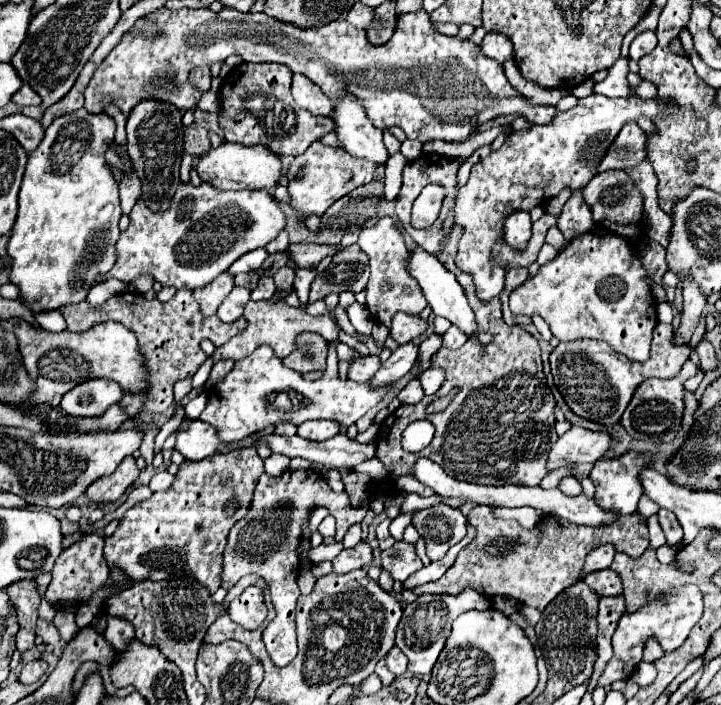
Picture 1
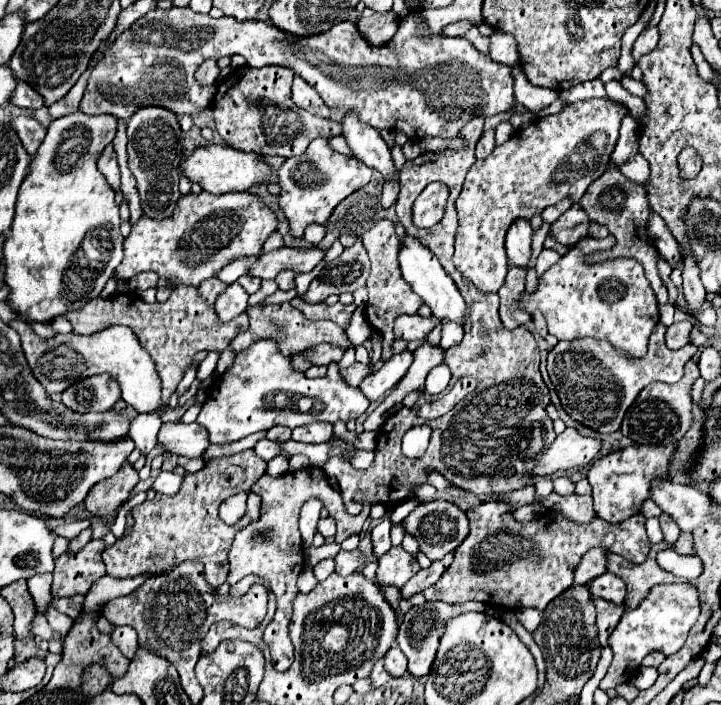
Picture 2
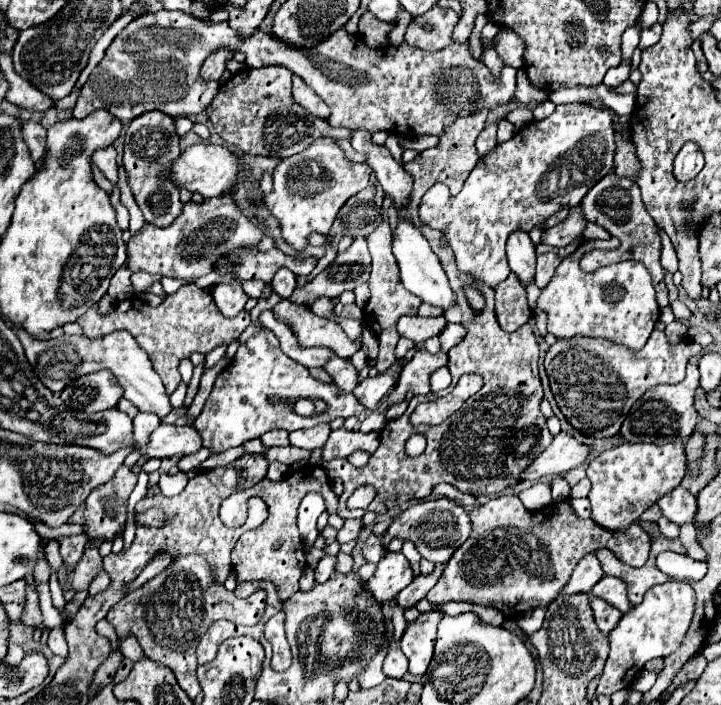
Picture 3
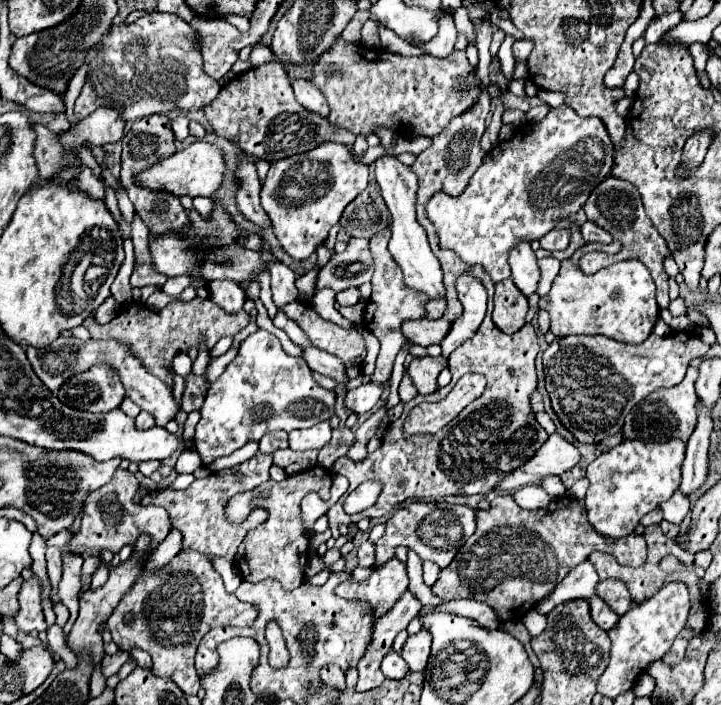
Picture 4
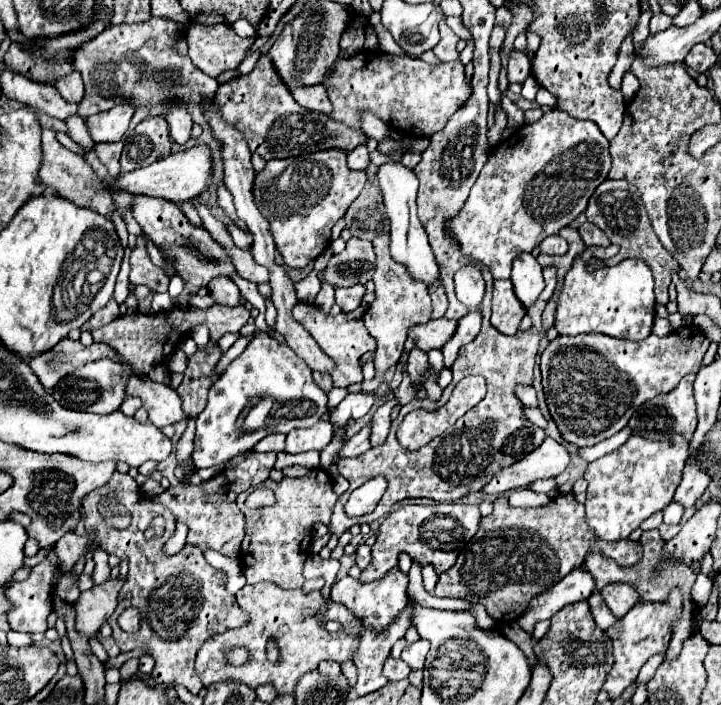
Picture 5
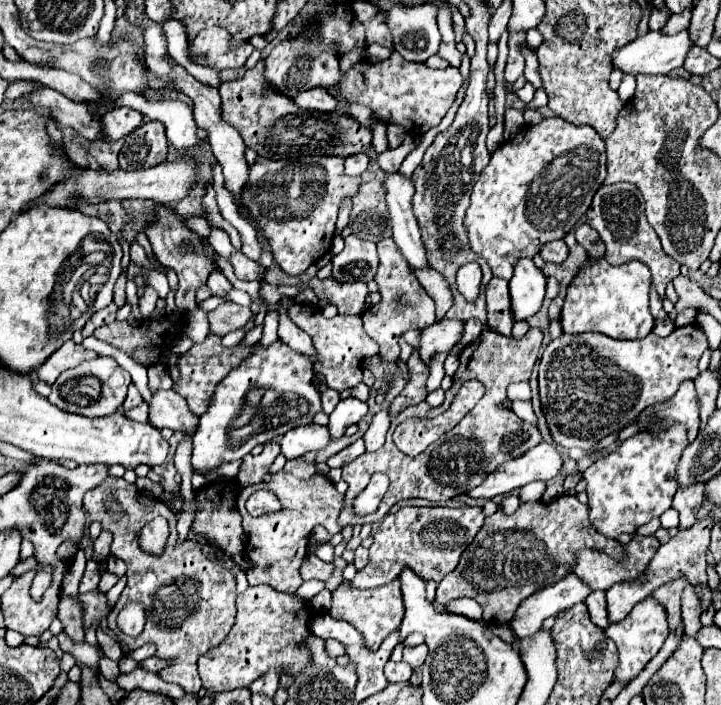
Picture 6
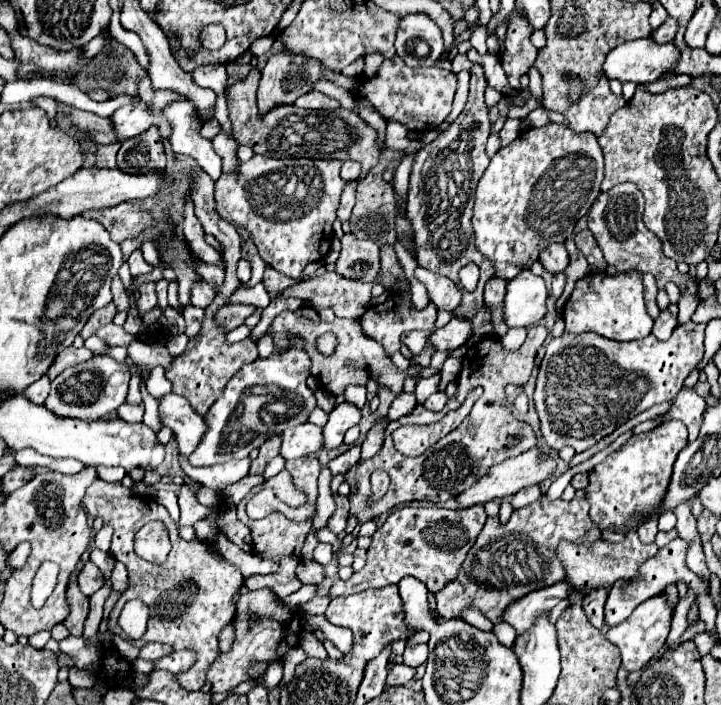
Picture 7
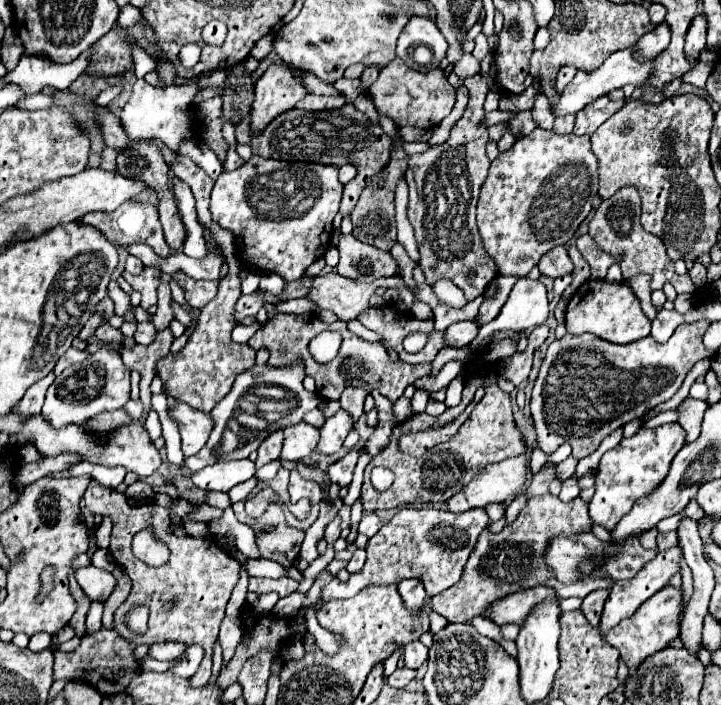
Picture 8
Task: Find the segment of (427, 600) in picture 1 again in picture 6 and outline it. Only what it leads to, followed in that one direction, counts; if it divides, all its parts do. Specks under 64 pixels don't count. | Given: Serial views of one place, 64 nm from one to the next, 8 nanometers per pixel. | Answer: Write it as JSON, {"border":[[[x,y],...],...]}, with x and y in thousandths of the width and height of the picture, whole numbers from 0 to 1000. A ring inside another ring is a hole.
{"border":[[[583,913],[583,916],[574,916],[574,919],[560,919],[560,939],[566,939],[577,950],[577,948],[583,948],[588,942],[591,928],[594,928],[591,913]]]}

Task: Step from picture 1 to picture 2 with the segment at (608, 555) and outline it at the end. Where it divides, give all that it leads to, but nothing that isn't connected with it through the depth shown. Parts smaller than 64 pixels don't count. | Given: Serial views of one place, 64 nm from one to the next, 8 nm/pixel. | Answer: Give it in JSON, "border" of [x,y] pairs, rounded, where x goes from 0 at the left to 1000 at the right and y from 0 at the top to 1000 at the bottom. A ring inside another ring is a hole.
{"border":[[[821,777],[807,797],[799,806],[796,814],[796,831],[802,828],[816,828],[821,820],[832,817],[835,811],[840,811],[840,800],[843,800],[843,789],[840,789],[840,777]]]}

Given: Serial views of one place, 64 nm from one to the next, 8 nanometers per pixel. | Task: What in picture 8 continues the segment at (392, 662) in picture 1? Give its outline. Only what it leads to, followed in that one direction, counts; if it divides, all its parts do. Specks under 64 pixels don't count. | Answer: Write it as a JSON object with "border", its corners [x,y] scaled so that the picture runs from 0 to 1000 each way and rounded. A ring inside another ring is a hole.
{"border":[[[549,948],[546,950],[546,956],[541,956],[538,962],[535,962],[535,967],[541,970],[541,973],[546,973],[546,976],[560,976],[571,962],[577,959],[577,950],[569,950],[569,948]]]}

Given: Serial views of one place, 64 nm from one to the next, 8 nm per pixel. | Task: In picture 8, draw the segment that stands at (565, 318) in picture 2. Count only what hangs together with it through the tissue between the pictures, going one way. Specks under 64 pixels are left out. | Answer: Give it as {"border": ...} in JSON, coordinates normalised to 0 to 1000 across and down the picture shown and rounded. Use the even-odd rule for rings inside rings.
{"border":[[[816,397],[791,423],[785,437],[785,468],[791,474],[827,474],[852,488],[874,488],[902,474],[904,457],[893,448],[888,426],[882,426],[871,400],[843,400],[843,397]]]}

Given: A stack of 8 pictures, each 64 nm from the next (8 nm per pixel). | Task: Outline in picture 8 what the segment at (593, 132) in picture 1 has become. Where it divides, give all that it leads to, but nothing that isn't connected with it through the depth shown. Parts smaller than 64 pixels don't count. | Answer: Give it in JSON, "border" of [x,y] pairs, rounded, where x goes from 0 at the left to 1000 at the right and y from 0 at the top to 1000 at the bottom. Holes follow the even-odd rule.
{"border":[[[741,182],[738,190],[718,196],[707,213],[693,216],[693,221],[680,233],[677,250],[666,267],[660,309],[669,349],[688,372],[696,391],[724,394],[746,374],[752,360],[757,360],[768,349],[782,349],[796,335],[804,315],[821,298],[821,281],[827,275],[829,227],[821,216],[818,193],[774,190],[768,184]]]}

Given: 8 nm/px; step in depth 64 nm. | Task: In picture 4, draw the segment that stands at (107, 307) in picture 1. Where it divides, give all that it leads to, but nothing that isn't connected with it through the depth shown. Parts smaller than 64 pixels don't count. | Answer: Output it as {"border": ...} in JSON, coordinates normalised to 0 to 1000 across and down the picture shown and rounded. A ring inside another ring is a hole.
{"border":[[[272,420],[261,428],[258,426],[241,426],[219,443],[208,440],[202,431],[189,428],[189,431],[175,434],[150,460],[136,460],[130,454],[130,448],[122,448],[122,454],[117,454],[117,462],[122,465],[125,477],[133,479],[133,482],[144,482],[144,479],[175,482],[183,491],[183,496],[189,499],[189,505],[197,508],[202,522],[211,525],[214,533],[219,533],[227,545],[233,545],[239,550],[241,548],[241,533],[244,533],[244,528],[239,522],[239,513],[241,513],[244,502],[261,499],[266,491],[277,494],[280,485],[291,496],[305,479],[327,477],[336,465],[344,462],[344,457],[347,457],[344,443],[333,440],[327,445],[313,445],[294,426]]]}

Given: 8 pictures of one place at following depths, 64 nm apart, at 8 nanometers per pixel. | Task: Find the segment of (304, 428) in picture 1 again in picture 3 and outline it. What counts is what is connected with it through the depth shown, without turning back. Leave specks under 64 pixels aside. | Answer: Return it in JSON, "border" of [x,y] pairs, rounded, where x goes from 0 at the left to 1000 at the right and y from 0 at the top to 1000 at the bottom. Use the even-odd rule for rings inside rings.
{"border":[[[441,601],[427,610],[408,610],[408,613],[402,613],[402,630],[413,633],[413,635],[436,638],[436,635],[444,635],[452,630],[455,616],[458,616],[458,601]]]}

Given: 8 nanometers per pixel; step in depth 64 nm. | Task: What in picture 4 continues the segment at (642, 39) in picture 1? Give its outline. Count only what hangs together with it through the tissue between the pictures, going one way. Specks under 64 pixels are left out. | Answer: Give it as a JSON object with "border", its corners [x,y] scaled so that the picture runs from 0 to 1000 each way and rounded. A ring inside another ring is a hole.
{"border":[[[938,14],[938,17],[932,17],[932,20],[921,20],[921,23],[907,26],[907,28],[899,34],[899,40],[896,40],[893,51],[890,51],[893,60],[896,60],[896,62],[913,60],[913,57],[921,51],[921,45],[926,45],[926,40],[935,40],[940,31],[946,31],[946,17],[943,17],[943,14]]]}

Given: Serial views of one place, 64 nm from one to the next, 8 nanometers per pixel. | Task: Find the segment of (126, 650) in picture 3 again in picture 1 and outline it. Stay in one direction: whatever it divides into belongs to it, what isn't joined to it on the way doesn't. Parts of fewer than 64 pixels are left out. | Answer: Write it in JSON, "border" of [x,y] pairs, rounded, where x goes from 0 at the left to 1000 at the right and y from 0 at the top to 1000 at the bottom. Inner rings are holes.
{"border":[[[150,874],[150,885],[147,885],[147,908],[164,919],[164,922],[172,922],[175,913],[186,905],[186,891],[183,885],[178,885],[178,879],[172,877],[158,877],[158,874]]]}

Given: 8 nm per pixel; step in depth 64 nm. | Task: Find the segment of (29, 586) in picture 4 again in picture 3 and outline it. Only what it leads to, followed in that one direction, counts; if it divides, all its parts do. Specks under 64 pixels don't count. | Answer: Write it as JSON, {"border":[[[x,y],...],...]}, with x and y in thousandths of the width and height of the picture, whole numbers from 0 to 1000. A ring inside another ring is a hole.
{"border":[[[39,834],[39,851],[36,851],[36,868],[31,874],[31,882],[42,891],[50,891],[58,885],[58,871],[53,862],[53,843]]]}

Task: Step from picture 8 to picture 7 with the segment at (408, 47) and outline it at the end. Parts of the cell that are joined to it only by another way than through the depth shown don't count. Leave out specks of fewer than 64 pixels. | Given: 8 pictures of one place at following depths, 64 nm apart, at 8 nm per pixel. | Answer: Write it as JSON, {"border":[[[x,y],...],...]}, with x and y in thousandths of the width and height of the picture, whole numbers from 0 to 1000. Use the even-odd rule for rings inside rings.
{"border":[[[585,17],[555,23],[555,40],[549,45],[549,77],[566,94],[599,94],[599,88],[610,82],[613,71],[613,45],[596,23]],[[580,57],[591,57],[596,65],[596,77],[591,82],[580,82],[574,74]]]}

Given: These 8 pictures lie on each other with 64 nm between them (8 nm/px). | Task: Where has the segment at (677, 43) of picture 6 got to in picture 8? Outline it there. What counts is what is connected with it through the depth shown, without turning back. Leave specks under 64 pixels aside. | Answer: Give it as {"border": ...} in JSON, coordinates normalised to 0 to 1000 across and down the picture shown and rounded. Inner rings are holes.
{"border":[[[865,68],[863,74],[849,74],[849,79],[843,79],[843,85],[838,85],[838,91],[832,96],[827,96],[824,102],[802,99],[799,108],[793,111],[793,116],[777,130],[777,142],[771,145],[766,159],[771,165],[774,162],[799,162],[802,156],[807,156],[813,148],[818,148],[829,136],[846,133],[854,125],[863,125],[868,119],[888,122],[888,119],[893,119],[893,113],[899,113],[899,108],[904,108],[904,96],[907,96],[907,85],[899,85],[899,91],[888,91],[888,85],[877,85],[877,68]]]}

